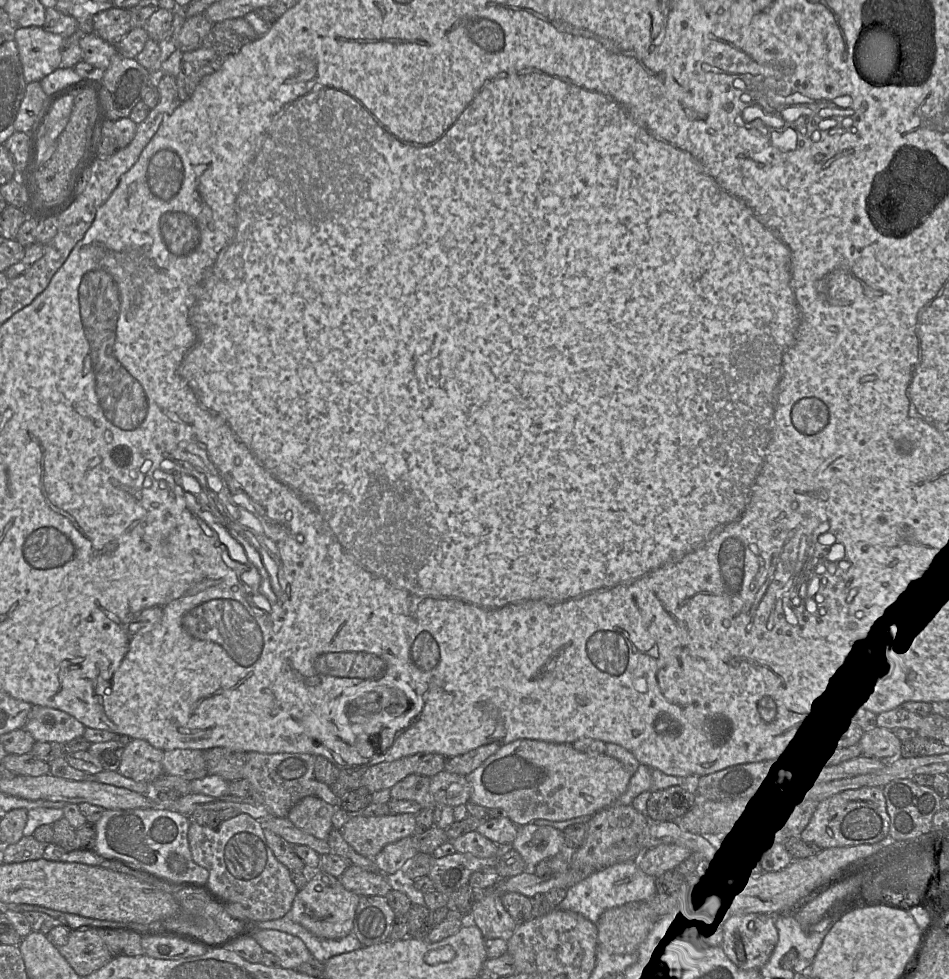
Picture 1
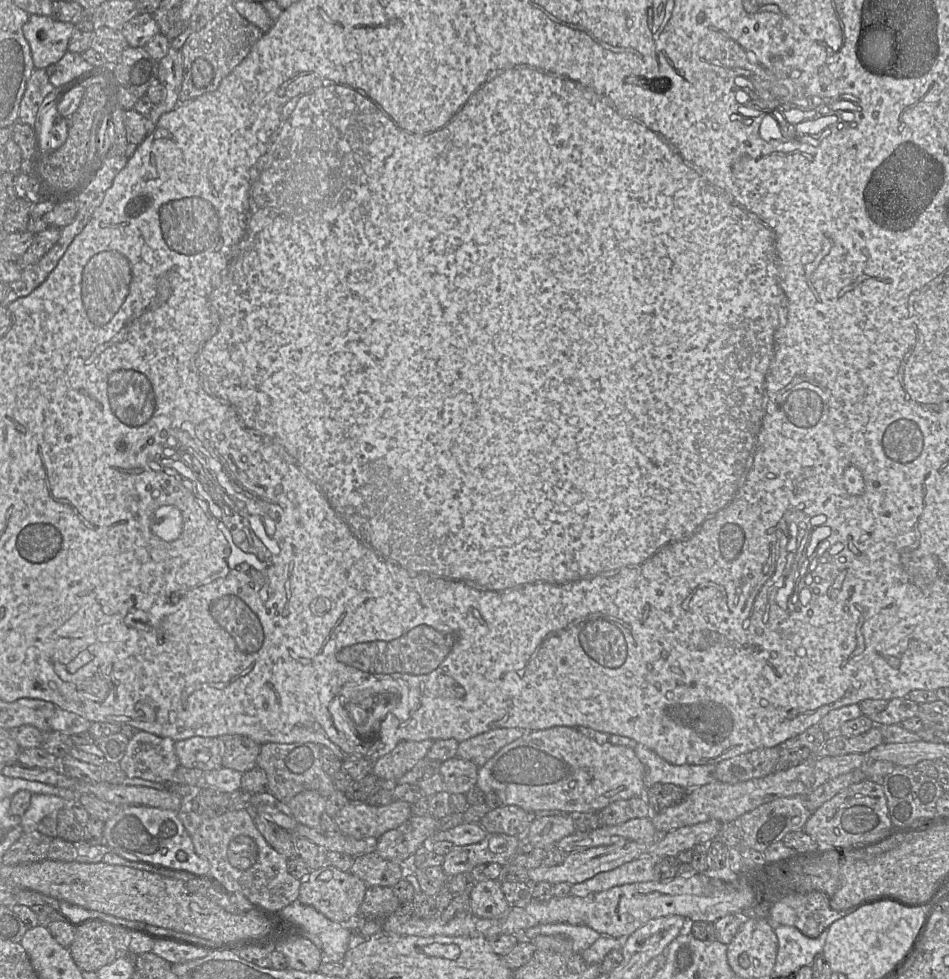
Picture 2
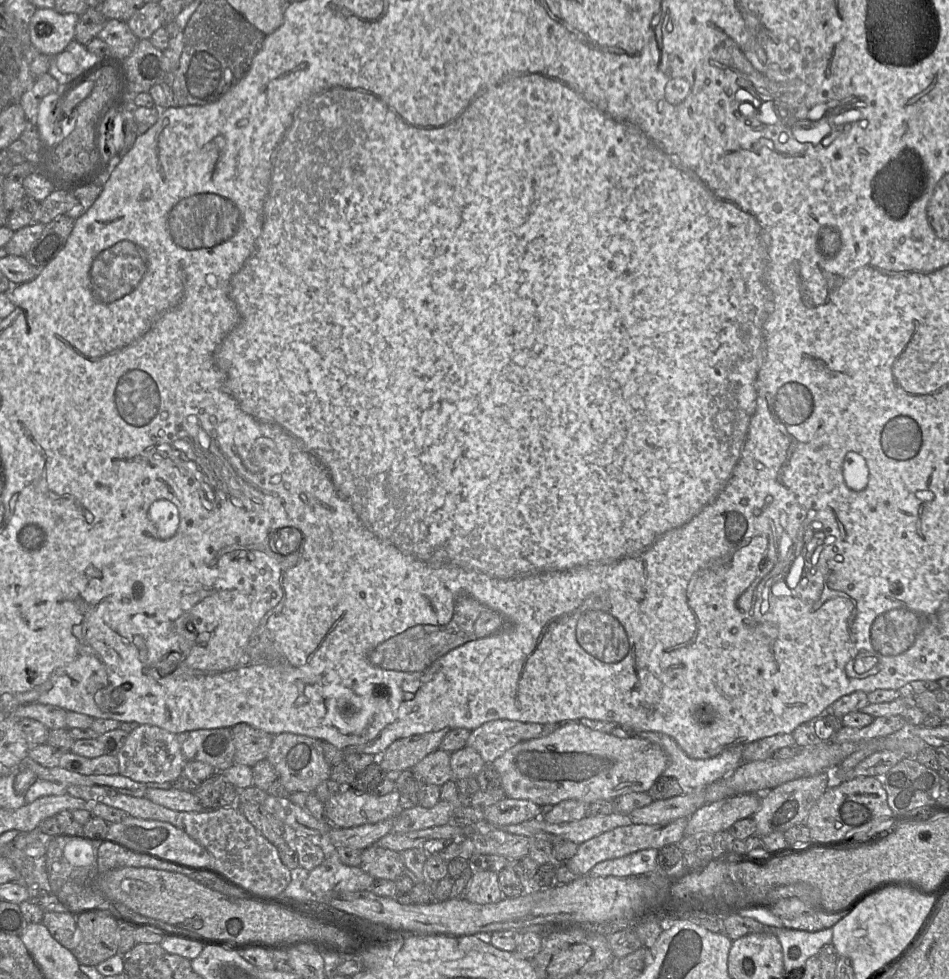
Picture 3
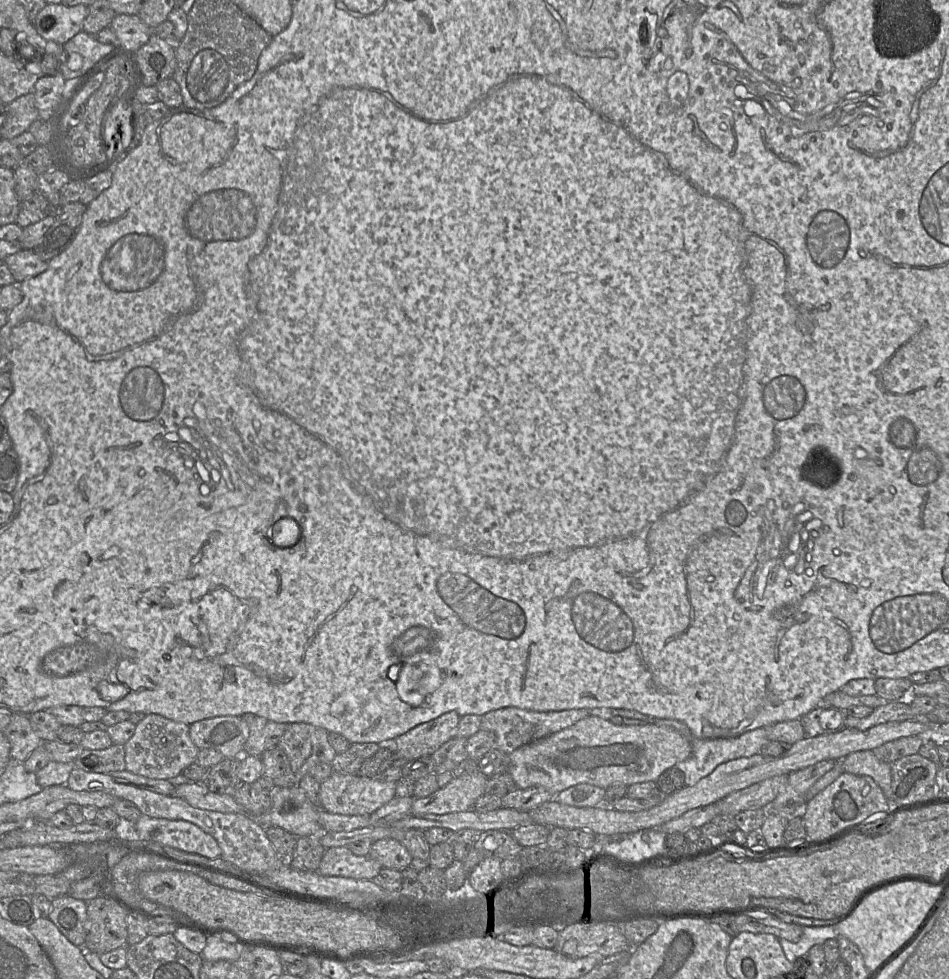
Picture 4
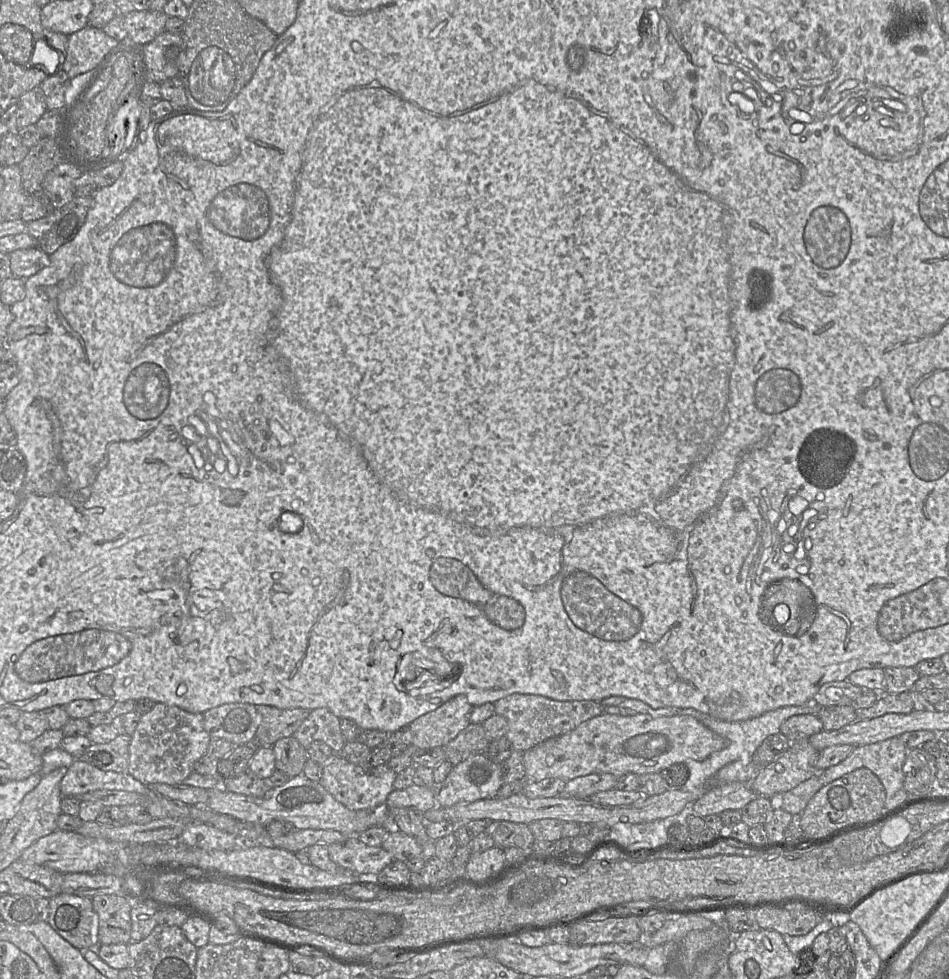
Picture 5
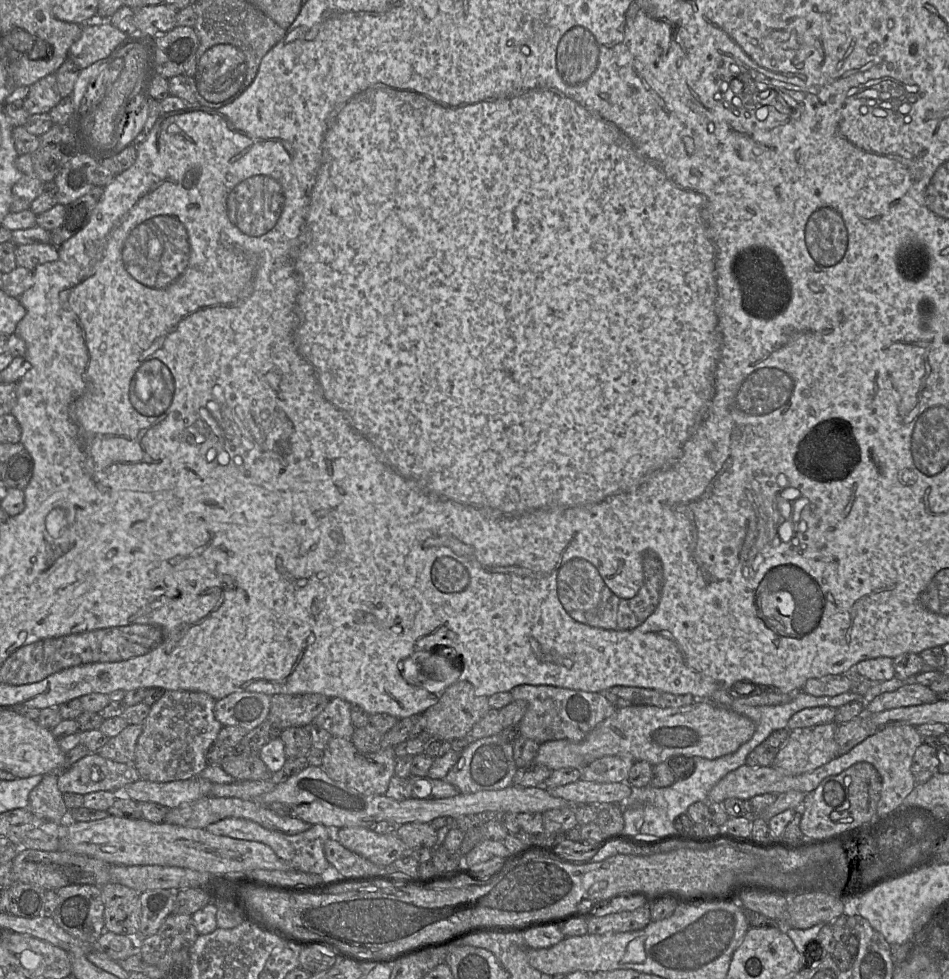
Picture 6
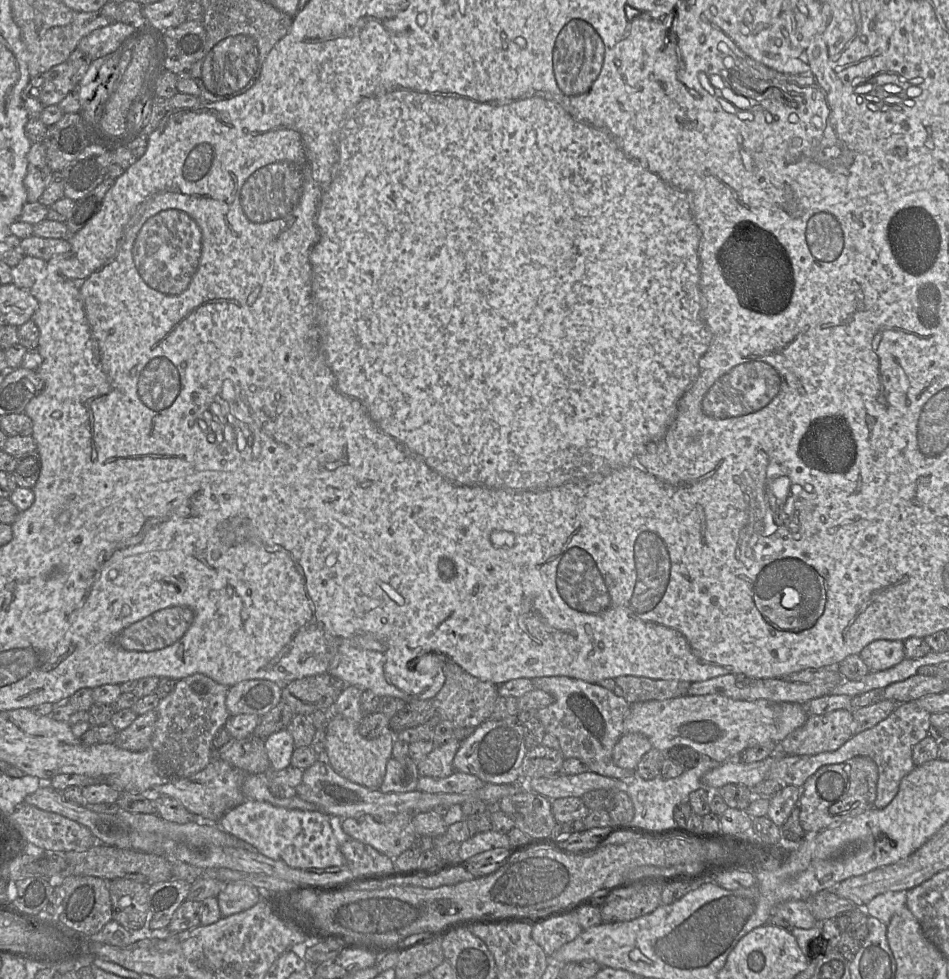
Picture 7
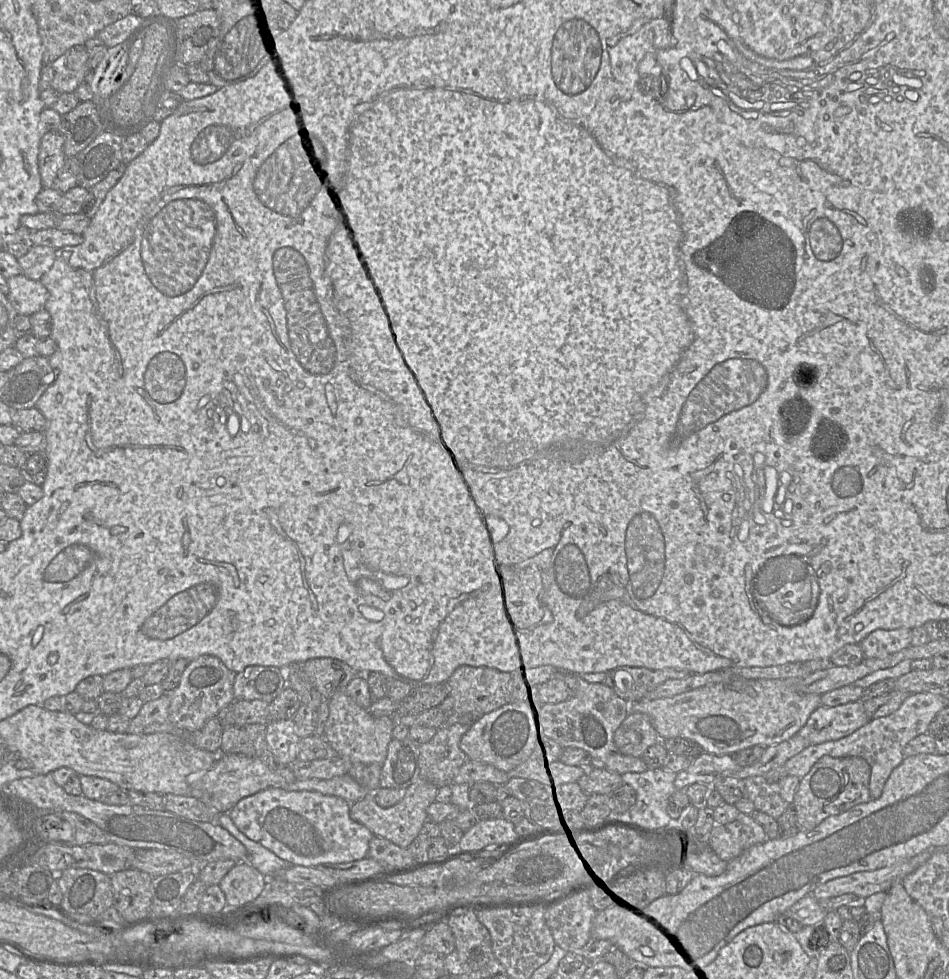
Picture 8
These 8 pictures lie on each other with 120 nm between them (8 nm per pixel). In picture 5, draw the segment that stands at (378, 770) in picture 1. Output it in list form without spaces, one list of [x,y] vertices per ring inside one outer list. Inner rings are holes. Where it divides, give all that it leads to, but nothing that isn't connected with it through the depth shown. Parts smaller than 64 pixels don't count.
[[[459,694],[437,709],[418,717],[408,726],[412,746],[418,749],[446,746],[470,724],[472,708],[467,697]]]

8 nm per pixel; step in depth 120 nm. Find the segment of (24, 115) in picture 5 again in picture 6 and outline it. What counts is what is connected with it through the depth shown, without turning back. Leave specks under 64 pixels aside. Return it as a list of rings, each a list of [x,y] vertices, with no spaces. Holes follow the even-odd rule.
[[[51,73],[29,86],[28,96],[22,107],[30,115],[49,113],[61,99],[57,88],[56,75]]]

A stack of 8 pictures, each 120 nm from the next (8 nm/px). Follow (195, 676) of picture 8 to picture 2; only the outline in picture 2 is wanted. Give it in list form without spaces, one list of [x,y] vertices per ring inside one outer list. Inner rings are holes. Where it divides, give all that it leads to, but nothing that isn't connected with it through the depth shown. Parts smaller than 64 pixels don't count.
[[[140,730],[129,740],[120,767],[128,778],[167,784],[180,766],[175,743],[169,737]]]

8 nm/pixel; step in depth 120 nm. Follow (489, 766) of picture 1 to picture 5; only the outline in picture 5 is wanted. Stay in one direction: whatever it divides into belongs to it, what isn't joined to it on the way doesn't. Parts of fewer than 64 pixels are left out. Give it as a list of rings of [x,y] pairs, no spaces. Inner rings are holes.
[[[601,714],[584,721],[575,729],[548,739],[524,752],[525,779],[535,783],[546,778],[570,781],[592,773],[610,773],[617,778],[636,773],[656,773],[687,759],[702,761],[726,748],[727,738],[720,736],[690,715],[653,717]]]

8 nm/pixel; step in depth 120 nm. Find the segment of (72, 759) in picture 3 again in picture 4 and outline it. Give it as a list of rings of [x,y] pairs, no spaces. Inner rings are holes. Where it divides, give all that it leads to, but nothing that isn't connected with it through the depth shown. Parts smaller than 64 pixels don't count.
[[[112,744],[102,750],[83,750],[72,762],[86,772],[110,773],[126,770],[124,745]]]

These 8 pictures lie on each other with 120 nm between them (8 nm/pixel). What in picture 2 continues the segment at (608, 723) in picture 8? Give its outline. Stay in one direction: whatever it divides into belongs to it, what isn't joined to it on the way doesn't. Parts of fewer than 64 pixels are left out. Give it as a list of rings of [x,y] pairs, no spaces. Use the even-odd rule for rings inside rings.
[[[522,728],[493,729],[459,743],[457,757],[473,762],[479,768],[501,748],[521,738],[527,731]]]

